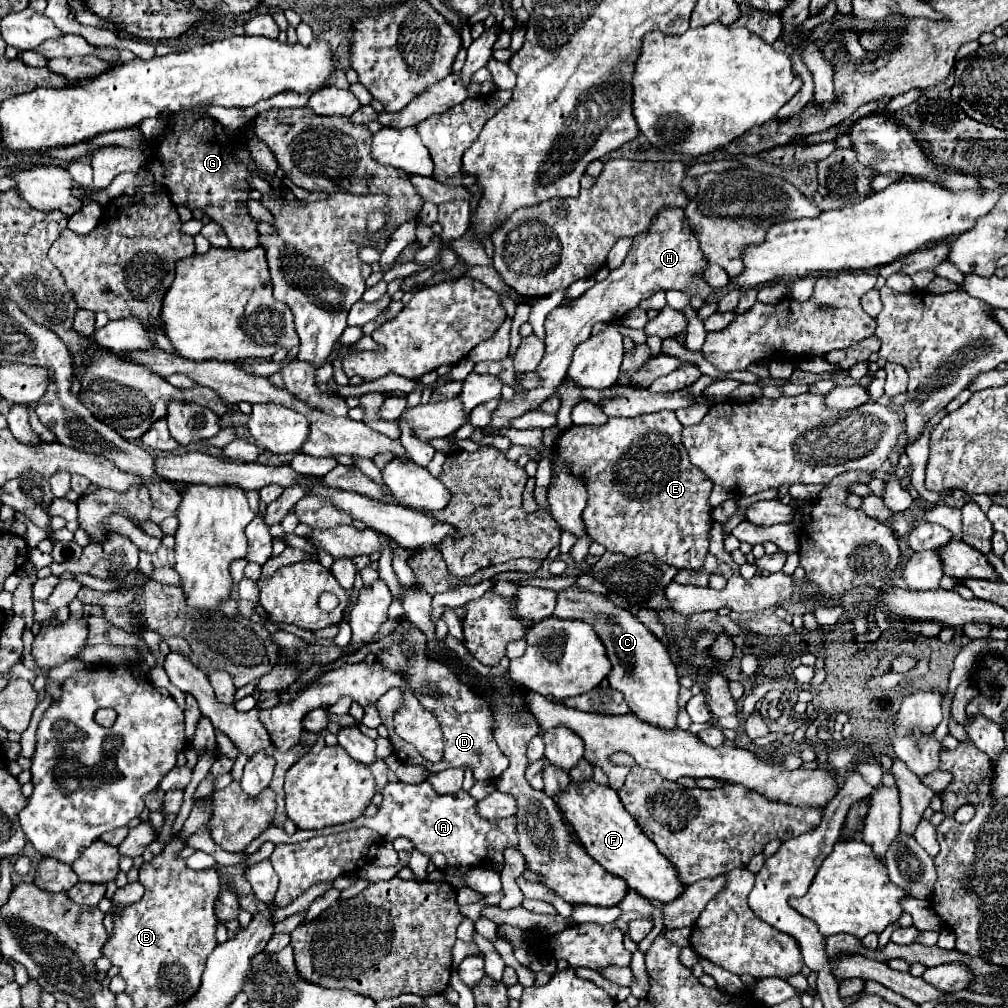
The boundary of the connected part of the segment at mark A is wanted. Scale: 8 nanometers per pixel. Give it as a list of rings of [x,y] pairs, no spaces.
[[[394,781],[394,783],[386,783],[380,793],[382,793],[382,803],[380,803],[380,809],[374,817],[358,817],[350,823],[324,827],[320,831],[300,831],[298,829],[294,835],[288,835],[284,829],[270,825],[242,853],[246,853],[246,855],[256,853],[262,847],[262,843],[266,843],[266,841],[298,843],[298,841],[304,841],[304,839],[318,837],[318,835],[332,835],[332,833],[340,833],[340,831],[348,831],[348,829],[356,829],[356,827],[370,827],[370,829],[378,831],[388,841],[392,841],[396,837],[406,837],[408,841],[414,843],[414,847],[420,853],[424,853],[428,857],[432,857],[434,853],[442,853],[448,859],[448,865],[454,867],[454,869],[460,869],[462,865],[482,865],[482,863],[486,863],[486,853],[490,849],[504,851],[508,845],[516,847],[514,817],[500,819],[498,823],[490,823],[490,821],[478,817],[476,799],[470,797],[466,791],[458,791],[458,793],[452,793],[452,795],[438,795],[428,781],[424,781],[420,785],[406,785],[406,783]]]

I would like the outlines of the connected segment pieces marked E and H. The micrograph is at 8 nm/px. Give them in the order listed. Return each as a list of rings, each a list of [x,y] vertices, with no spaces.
[[[658,411],[658,413],[652,413],[652,415],[640,415],[640,417],[630,417],[630,419],[620,419],[620,417],[614,417],[614,419],[608,419],[604,425],[572,425],[570,429],[566,429],[560,439],[556,441],[554,449],[558,451],[560,455],[560,461],[558,465],[566,463],[572,467],[572,471],[576,475],[582,475],[586,479],[586,489],[588,489],[588,505],[584,509],[584,523],[586,523],[586,533],[592,541],[596,543],[602,543],[608,551],[614,551],[614,553],[624,553],[628,557],[636,557],[636,555],[642,555],[642,553],[654,553],[660,561],[664,561],[666,565],[672,565],[676,569],[702,569],[704,565],[704,559],[706,559],[706,553],[708,553],[708,531],[712,527],[712,507],[708,503],[708,497],[710,497],[710,491],[712,491],[712,481],[708,481],[708,477],[704,477],[704,473],[700,473],[696,467],[690,465],[688,461],[688,453],[684,451],[682,443],[680,443],[680,421],[676,419],[676,415],[672,411]]]
[[[664,209],[664,213],[660,213],[660,217],[652,221],[652,229],[646,229],[644,233],[640,233],[640,237],[634,237],[634,245],[618,269],[610,271],[610,275],[604,281],[596,283],[582,297],[574,299],[572,305],[556,307],[554,311],[548,313],[546,323],[544,323],[546,353],[536,367],[536,373],[540,375],[542,385],[522,395],[514,395],[510,401],[502,399],[498,409],[492,413],[492,421],[482,429],[482,433],[496,435],[500,429],[508,429],[514,417],[534,411],[544,401],[548,401],[556,393],[556,389],[562,385],[562,381],[566,379],[566,369],[570,365],[572,353],[580,343],[584,343],[590,337],[594,323],[616,321],[622,315],[626,315],[630,309],[634,309],[642,299],[648,299],[658,291],[678,289],[688,295],[702,295],[702,299],[708,299],[714,293],[714,289],[706,285],[700,275],[700,271],[706,265],[708,263],[704,261],[704,255],[700,253],[696,235],[688,229],[684,211]]]

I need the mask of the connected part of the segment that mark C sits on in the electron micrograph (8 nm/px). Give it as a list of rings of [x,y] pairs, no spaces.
[[[568,587],[564,591],[558,591],[558,603],[556,603],[554,615],[558,619],[584,621],[594,627],[612,663],[612,669],[606,679],[612,689],[618,689],[624,693],[626,703],[630,705],[632,713],[638,719],[662,729],[676,727],[678,689],[680,689],[676,667],[670,659],[668,647],[660,639],[656,639],[654,633],[650,633],[632,611],[614,605],[608,595],[592,593],[580,587]]]

